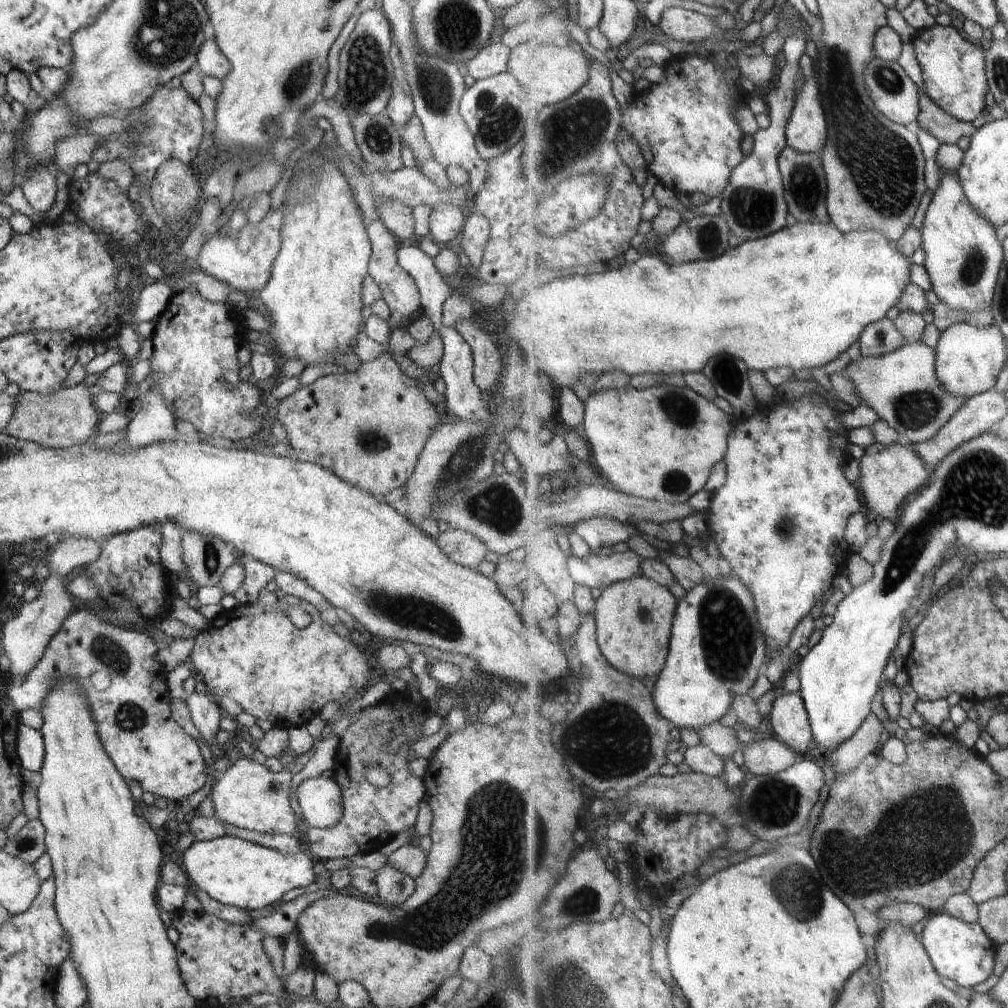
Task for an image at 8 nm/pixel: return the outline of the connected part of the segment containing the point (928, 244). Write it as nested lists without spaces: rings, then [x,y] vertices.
[[[943,170],[943,175],[942,188],[931,201],[922,229],[923,247],[927,252],[925,265],[932,279],[933,291],[937,294],[940,302],[944,302],[950,309],[976,312],[976,310],[992,308],[1005,259],[1003,242],[998,238],[996,227],[988,219],[985,219],[968,200],[968,195],[964,192],[957,171],[946,173]]]

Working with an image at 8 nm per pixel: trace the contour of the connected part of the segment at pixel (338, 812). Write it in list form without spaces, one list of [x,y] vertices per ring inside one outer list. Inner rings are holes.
[[[309,778],[301,782],[296,796],[302,808],[304,826],[327,829],[343,817],[343,798],[334,778]]]

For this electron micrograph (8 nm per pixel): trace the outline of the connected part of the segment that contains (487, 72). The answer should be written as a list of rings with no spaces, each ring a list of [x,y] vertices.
[[[495,38],[467,60],[465,65],[474,80],[485,79],[506,72],[510,53],[511,50]]]

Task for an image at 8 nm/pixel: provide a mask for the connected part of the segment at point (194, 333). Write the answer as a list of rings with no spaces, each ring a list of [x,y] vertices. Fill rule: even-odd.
[[[192,288],[182,291],[181,293],[174,294],[174,296],[171,298],[168,308],[166,308],[166,310],[161,314],[160,318],[158,318],[156,322],[156,328],[153,337],[151,338],[153,344],[153,355],[150,359],[152,360],[153,370],[151,371],[150,375],[152,375],[154,372],[162,372],[162,374],[165,374],[165,376],[153,380],[154,382],[151,384],[150,389],[159,390],[162,393],[162,396],[165,398],[165,405],[171,410],[174,420],[176,418],[188,420],[188,422],[191,422],[195,426],[197,431],[207,434],[208,438],[210,439],[214,438],[215,436],[221,436],[222,438],[228,438],[228,440],[237,442],[242,439],[250,438],[252,435],[258,433],[261,429],[261,424],[264,418],[268,417],[258,416],[255,414],[256,406],[261,404],[264,400],[266,388],[264,387],[263,383],[256,382],[253,379],[244,384],[240,384],[238,373],[240,372],[241,366],[239,365],[238,351],[240,346],[245,344],[243,335],[246,329],[241,322],[241,318],[238,315],[238,312],[232,310],[225,302],[208,302],[207,300],[204,300],[200,294],[198,294],[198,292]],[[222,382],[231,382],[233,385],[236,385],[236,388],[230,390],[226,389],[222,386]]]

